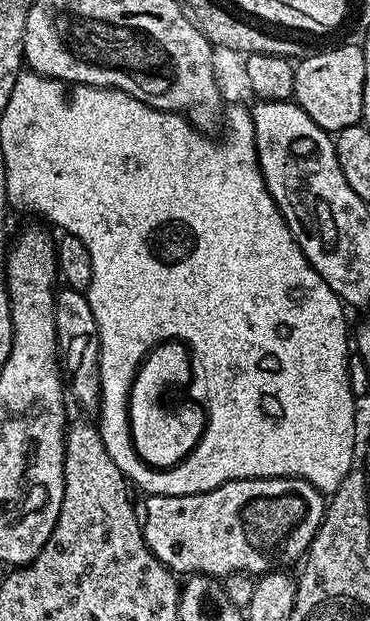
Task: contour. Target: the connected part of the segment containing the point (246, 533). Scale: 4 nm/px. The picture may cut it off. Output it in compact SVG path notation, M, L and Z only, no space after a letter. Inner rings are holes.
M245 478L244 480L232 480L231 482L225 482L224 484L220 484L220 488L209 490L208 492L200 492L199 494L185 494L184 496L172 496L171 494L151 494L145 500L147 501L146 507L141 507L140 521L142 523L142 535L146 541L146 547L148 547L150 551L152 551L152 553L154 553L154 555L157 556L157 558L159 558L160 561L162 561L162 563L168 567L169 570L174 571L175 575L178 576L193 576L195 574L208 574L211 576L225 576L228 574L252 574L255 576L261 576L271 572L281 571L283 568L290 568L286 566L292 565L293 562L295 562L295 564L301 563L303 559L305 559L307 550L310 549L310 545L316 536L316 532L320 528L322 519L326 517L327 504L327 499L323 496L323 494L320 493L315 486L308 484L308 480L304 480L303 478Z

